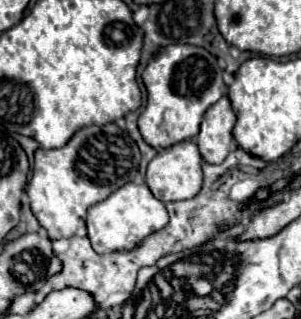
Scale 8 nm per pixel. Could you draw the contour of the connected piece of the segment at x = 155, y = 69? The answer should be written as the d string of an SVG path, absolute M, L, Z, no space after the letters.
M172 44L160 48L144 68L142 82L148 90L148 100L138 118L138 130L142 138L156 150L194 138L200 130L204 112L224 94L222 70L216 58L208 50L190 44Z

